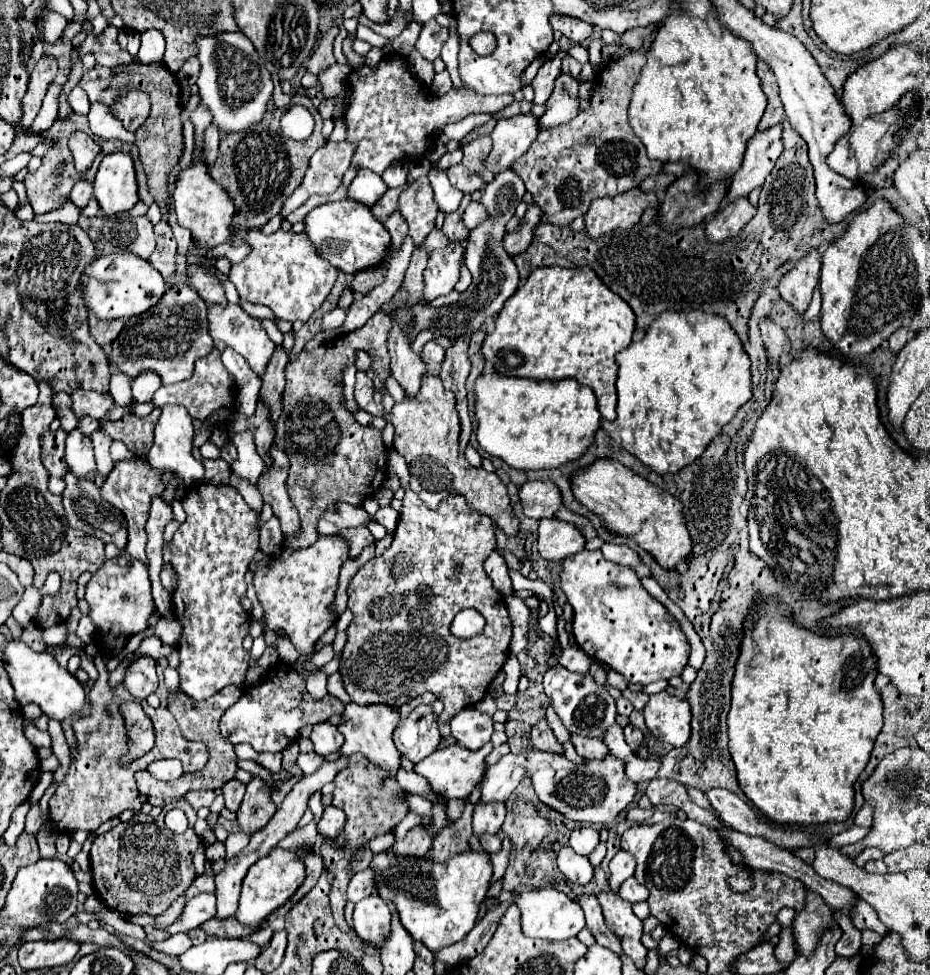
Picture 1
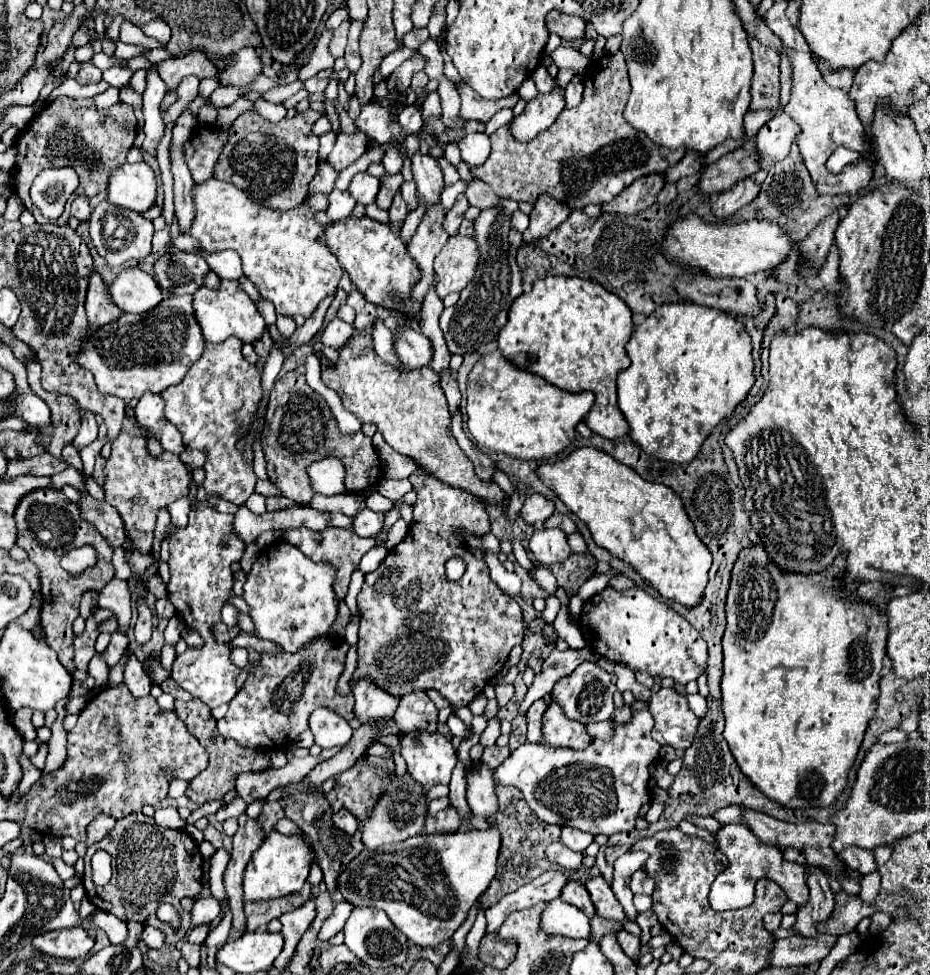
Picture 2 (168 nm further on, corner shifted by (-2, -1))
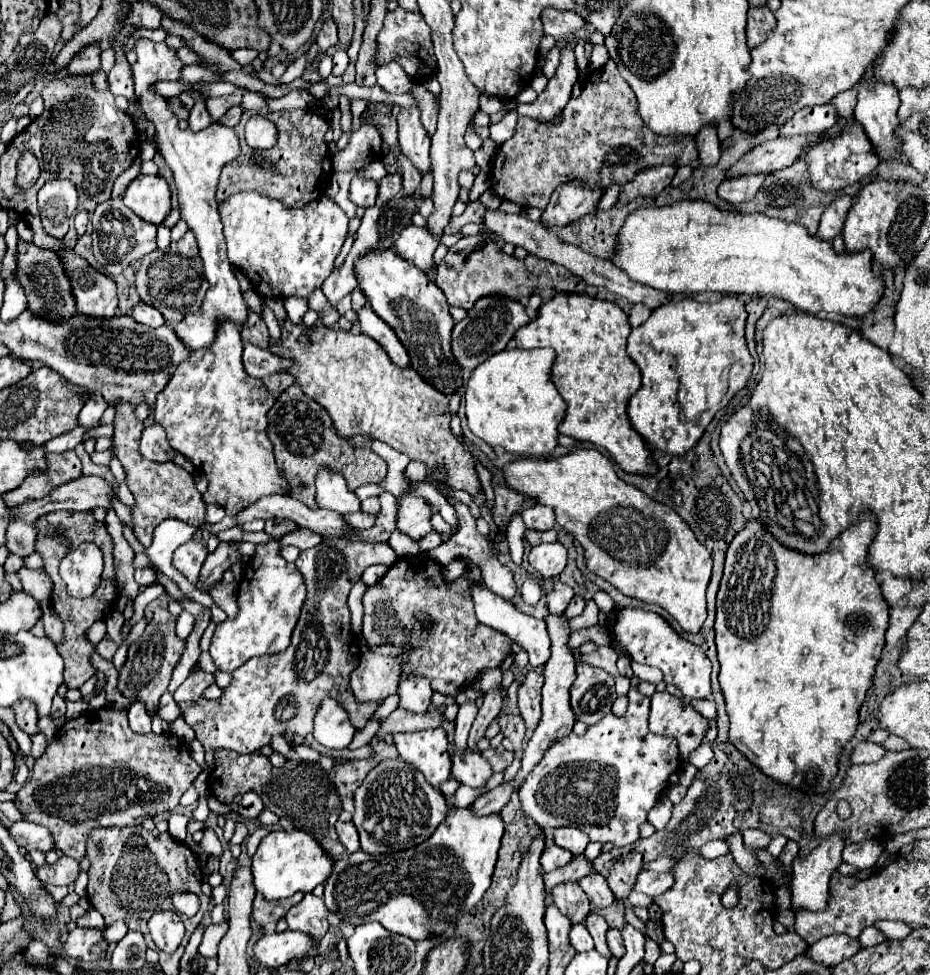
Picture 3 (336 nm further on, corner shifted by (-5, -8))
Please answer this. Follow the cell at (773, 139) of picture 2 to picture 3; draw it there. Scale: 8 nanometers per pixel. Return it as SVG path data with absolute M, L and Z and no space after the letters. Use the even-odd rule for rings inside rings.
M832 105L804 107L780 127L780 137L826 133L836 125L836 117L838 117L838 113Z

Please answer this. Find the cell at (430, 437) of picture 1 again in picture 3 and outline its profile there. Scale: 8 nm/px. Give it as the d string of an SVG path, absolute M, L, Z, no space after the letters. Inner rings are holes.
M286 321L282 327L282 343L270 341L268 349L296 361L290 373L300 383L302 391L328 411L342 437L368 433L408 455L412 461L422 461L430 471L446 471L450 487L464 489L470 495L482 491L472 455L462 449L460 441L450 431L448 397L420 379L416 371L396 367L372 337L324 325L306 329ZM302 333L310 335L310 345L298 343Z

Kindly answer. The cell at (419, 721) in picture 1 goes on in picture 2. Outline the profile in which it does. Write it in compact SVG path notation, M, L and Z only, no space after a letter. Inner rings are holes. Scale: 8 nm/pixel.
M409 692L409 696L403 696L397 706L395 722L401 734L435 732L437 730L437 708L425 692Z

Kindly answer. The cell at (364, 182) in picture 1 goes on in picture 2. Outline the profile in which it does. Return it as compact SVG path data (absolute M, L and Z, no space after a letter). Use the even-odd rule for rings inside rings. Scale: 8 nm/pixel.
M361 172L361 174L355 174L351 184L349 184L349 194L361 202L361 204L373 204L375 202L375 196L379 192L379 178L373 178L369 176L367 172Z

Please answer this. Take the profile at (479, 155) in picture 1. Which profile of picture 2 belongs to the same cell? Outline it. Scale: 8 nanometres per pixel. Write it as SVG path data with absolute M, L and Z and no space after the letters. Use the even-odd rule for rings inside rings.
M621 52L605 54L603 58L593 60L589 66L593 68L587 68L583 74L585 90L583 90L581 104L571 110L563 110L551 128L547 128L527 144L513 138L513 134L509 132L509 122L491 136L491 154L487 162L479 168L473 168L471 172L479 180L487 182L497 196L511 198L515 202L535 204L539 194L551 194L553 198L565 202L571 210L581 210L587 204L605 204L613 200L633 180L655 172L665 172L669 166L677 164L685 156L685 148L677 148L669 152L667 148L653 144L643 132L637 132L623 118L623 108L627 104L631 86L629 86L629 76L625 68L625 58Z

